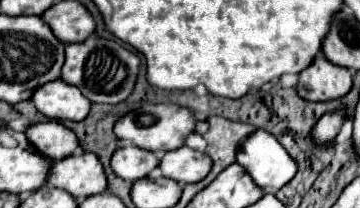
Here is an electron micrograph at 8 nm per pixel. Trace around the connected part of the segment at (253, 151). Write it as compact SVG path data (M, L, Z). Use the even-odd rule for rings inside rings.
M261 128L243 140L237 152L237 162L263 192L277 192L297 172L297 164L285 148L281 148L277 138Z

